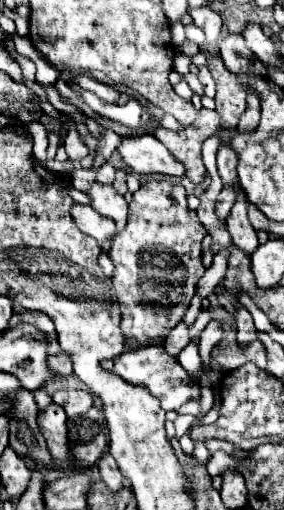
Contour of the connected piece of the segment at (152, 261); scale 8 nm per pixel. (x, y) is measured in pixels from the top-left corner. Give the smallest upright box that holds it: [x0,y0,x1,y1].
[108,180,206,346]

